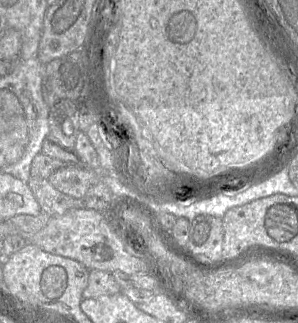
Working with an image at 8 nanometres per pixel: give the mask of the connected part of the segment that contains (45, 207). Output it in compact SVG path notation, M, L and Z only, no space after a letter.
M31 177L27 182L41 212L50 216L63 215L71 209L86 208L83 199L75 199L55 189L48 181L40 177Z

